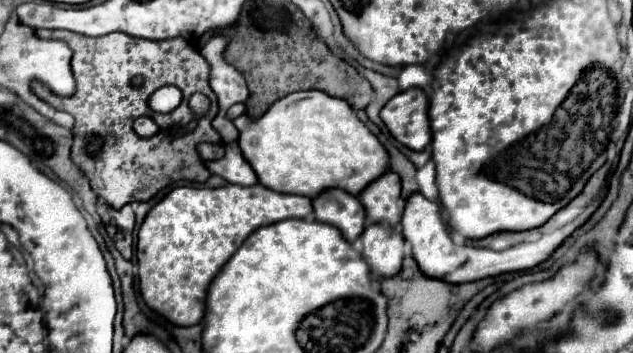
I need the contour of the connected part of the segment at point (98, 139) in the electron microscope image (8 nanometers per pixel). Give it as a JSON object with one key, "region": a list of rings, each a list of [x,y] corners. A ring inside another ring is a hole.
{"region":[[[41,29],[37,31],[39,37],[53,37],[53,39],[61,39],[65,41],[71,49],[73,49],[73,59],[71,59],[71,67],[75,73],[75,81],[77,81],[77,91],[73,97],[57,97],[51,93],[45,93],[43,99],[47,99],[55,109],[59,111],[67,111],[75,117],[75,127],[73,127],[73,147],[71,147],[71,159],[73,163],[81,169],[81,173],[89,179],[91,189],[97,197],[105,199],[105,203],[113,209],[121,209],[123,205],[131,203],[131,201],[149,201],[159,189],[167,187],[169,181],[179,181],[179,179],[189,179],[195,183],[205,183],[207,181],[207,165],[203,163],[197,147],[201,143],[219,143],[219,133],[213,129],[211,125],[211,117],[217,115],[217,95],[213,93],[211,85],[209,85],[209,63],[207,59],[193,49],[185,39],[177,37],[177,39],[169,39],[169,41],[149,41],[149,39],[139,39],[139,37],[131,37],[125,33],[109,33],[103,37],[87,37],[87,35],[77,35],[73,31],[49,31],[49,29]],[[141,75],[145,81],[139,89],[133,89],[129,85],[129,77]],[[163,85],[177,85],[183,93],[183,101],[181,105],[167,113],[167,115],[159,115],[153,113],[147,105],[149,93],[153,93],[155,89],[163,87]],[[193,93],[207,93],[209,101],[211,101],[211,109],[209,113],[199,119],[197,127],[185,135],[173,135],[175,127],[185,127],[191,121],[191,111],[189,111],[189,97]],[[141,115],[151,117],[161,129],[155,137],[151,139],[141,139],[135,131],[133,131],[133,121]]]}

